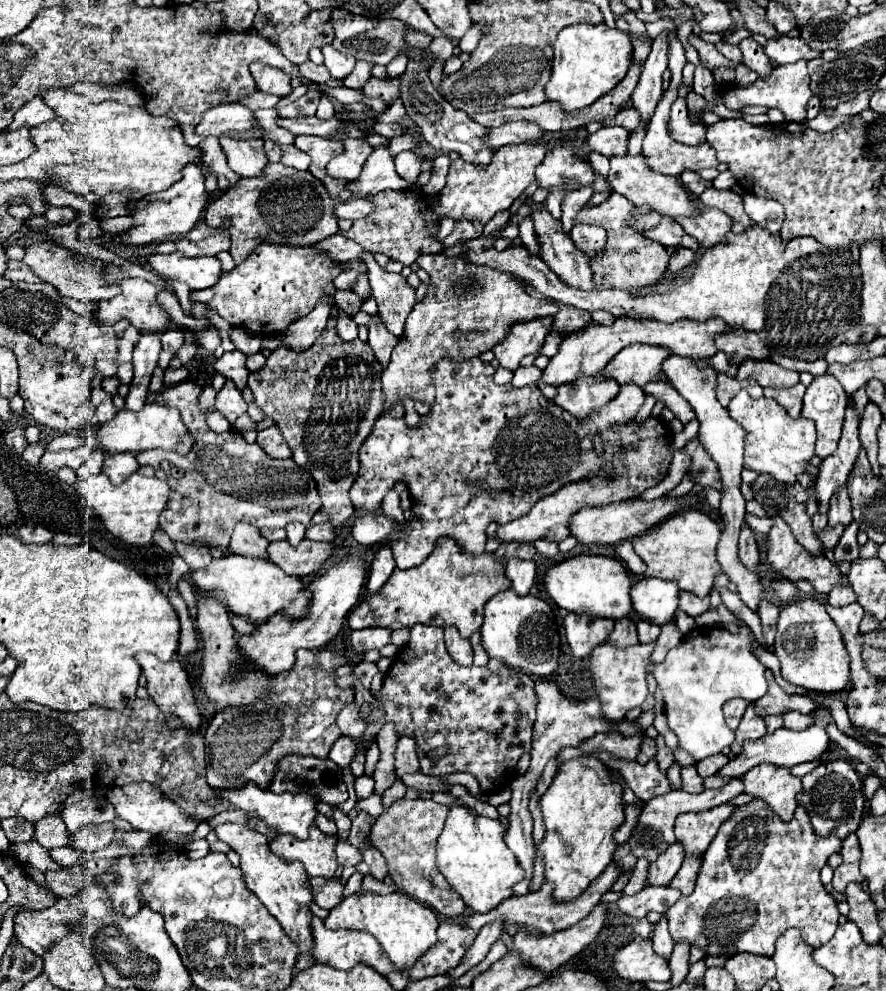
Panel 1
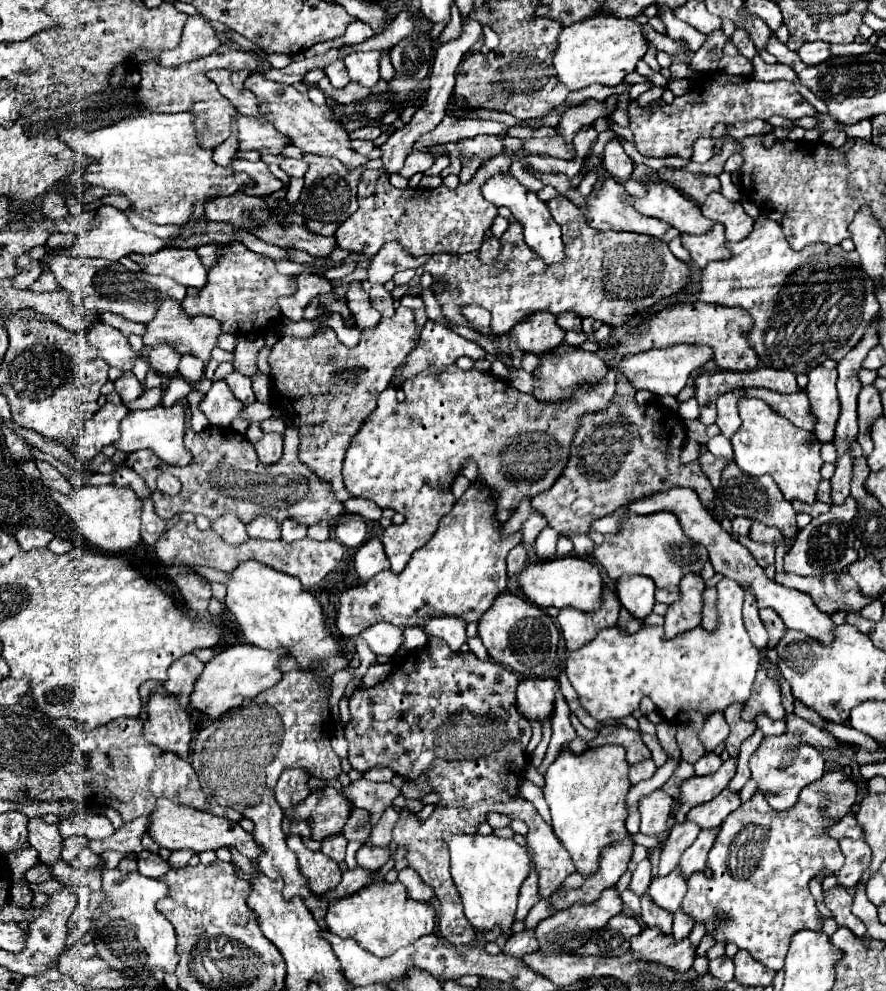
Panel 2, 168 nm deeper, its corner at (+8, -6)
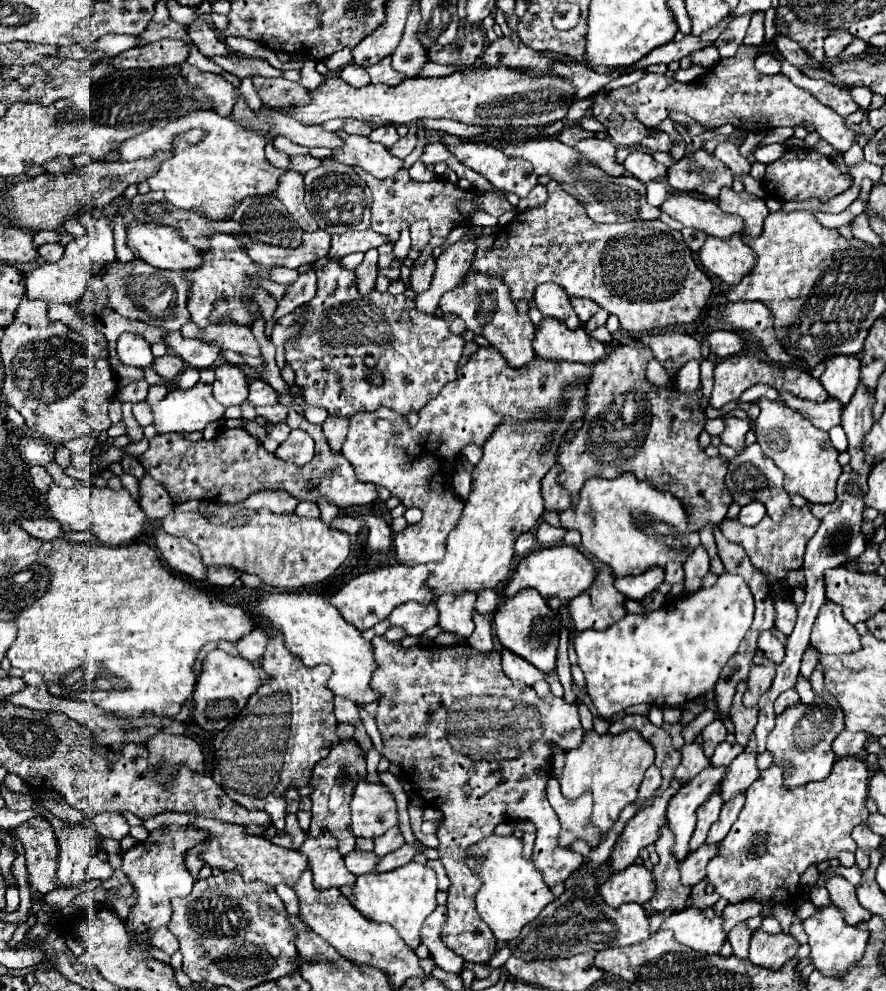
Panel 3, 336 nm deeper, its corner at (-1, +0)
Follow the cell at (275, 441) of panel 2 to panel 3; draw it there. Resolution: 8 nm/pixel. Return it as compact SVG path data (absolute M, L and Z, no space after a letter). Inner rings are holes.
M291 430L289 438L275 452L277 458L281 458L285 462L291 462L291 464L297 464L297 466L303 466L303 464L311 462L313 454L315 454L313 440L303 430Z

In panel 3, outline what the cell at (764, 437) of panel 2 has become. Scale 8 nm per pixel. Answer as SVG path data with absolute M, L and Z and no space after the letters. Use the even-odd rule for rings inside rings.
M759 400L761 414L755 424L755 436L763 452L783 470L787 480L787 492L801 494L811 504L833 504L835 502L835 484L843 472L837 462L839 452L831 446L829 434L817 430L805 416L789 406L771 400Z

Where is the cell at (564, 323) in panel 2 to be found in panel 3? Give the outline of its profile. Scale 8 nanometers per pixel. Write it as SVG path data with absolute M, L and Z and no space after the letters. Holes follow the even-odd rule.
M571 298L571 304L573 304L577 316L581 318L581 322L587 322L595 312L599 312L599 306L587 298Z

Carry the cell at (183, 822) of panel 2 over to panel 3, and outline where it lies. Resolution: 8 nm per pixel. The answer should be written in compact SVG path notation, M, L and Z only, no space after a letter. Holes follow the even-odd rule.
M199 816L193 824L209 832L209 840L203 844L205 846L203 860L211 868L219 868L223 872L239 872L241 878L247 882L255 882L255 880L265 882L269 890L273 890L277 884L287 884L289 888L293 888L295 880L299 880L299 874L309 870L309 860L301 852L275 846L263 836L245 834L243 826L223 824L219 820L207 820L203 816Z

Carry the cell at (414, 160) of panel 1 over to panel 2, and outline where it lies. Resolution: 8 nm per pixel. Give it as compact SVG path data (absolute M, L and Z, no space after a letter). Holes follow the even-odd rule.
M414 150L414 152L406 158L406 164L404 164L404 168L402 168L398 174L404 176L404 178L412 178L412 176L418 174L418 172L426 172L426 170L432 166L432 162L434 162L434 156L432 156L432 154Z

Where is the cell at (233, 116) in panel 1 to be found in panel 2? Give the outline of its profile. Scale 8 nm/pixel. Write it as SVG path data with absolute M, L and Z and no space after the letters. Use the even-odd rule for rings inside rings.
M238 116L238 150L258 150L260 154L280 154L288 144L288 138L280 134L272 124L256 122L254 118Z

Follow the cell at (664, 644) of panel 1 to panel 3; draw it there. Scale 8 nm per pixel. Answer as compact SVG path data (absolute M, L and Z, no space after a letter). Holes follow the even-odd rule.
M695 548L691 556L683 562L685 570L685 592L697 592L701 588L701 578L709 572L709 556L705 548Z

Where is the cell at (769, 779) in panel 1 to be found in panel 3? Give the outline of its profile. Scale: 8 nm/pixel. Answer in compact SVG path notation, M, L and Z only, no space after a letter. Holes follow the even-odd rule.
M819 664L813 670L809 682L815 700L811 704L793 704L791 708L787 708L787 712L779 714L775 728L767 738L767 750L773 754L773 762L793 764L793 768L785 774L787 788L797 788L811 780L823 780L829 776L831 766L835 762L831 740L835 740L835 736L839 736L839 732L845 728L839 700L835 700L835 696L831 696L829 692L823 692L823 668L819 668Z

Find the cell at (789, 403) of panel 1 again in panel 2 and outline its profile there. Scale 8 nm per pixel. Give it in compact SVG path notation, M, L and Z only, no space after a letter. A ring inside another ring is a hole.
M746 388L748 398L760 398L764 400L770 408L774 408L780 416L790 420L794 426L812 430L814 428L814 416L810 414L810 402L806 392L796 392L796 394L778 394L766 388Z

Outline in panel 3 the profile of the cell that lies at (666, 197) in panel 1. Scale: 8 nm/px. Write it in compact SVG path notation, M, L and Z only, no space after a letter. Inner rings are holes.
M673 192L667 196L661 210L679 220L683 226L703 230L715 238L727 240L733 234L743 234L743 220L735 214L723 212L717 200L701 200L691 194Z

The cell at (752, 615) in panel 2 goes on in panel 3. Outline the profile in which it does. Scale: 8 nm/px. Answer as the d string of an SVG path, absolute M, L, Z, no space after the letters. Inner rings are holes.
M771 630L761 632L761 636L759 636L759 650L763 652L763 658L771 660L773 664L781 664L783 662L783 648L785 648L783 642L779 642L771 634Z

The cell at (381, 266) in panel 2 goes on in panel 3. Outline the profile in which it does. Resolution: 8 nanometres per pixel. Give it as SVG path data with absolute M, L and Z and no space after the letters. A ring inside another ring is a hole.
M425 220L411 224L411 250L421 252L429 244L429 240L431 240L431 230Z

